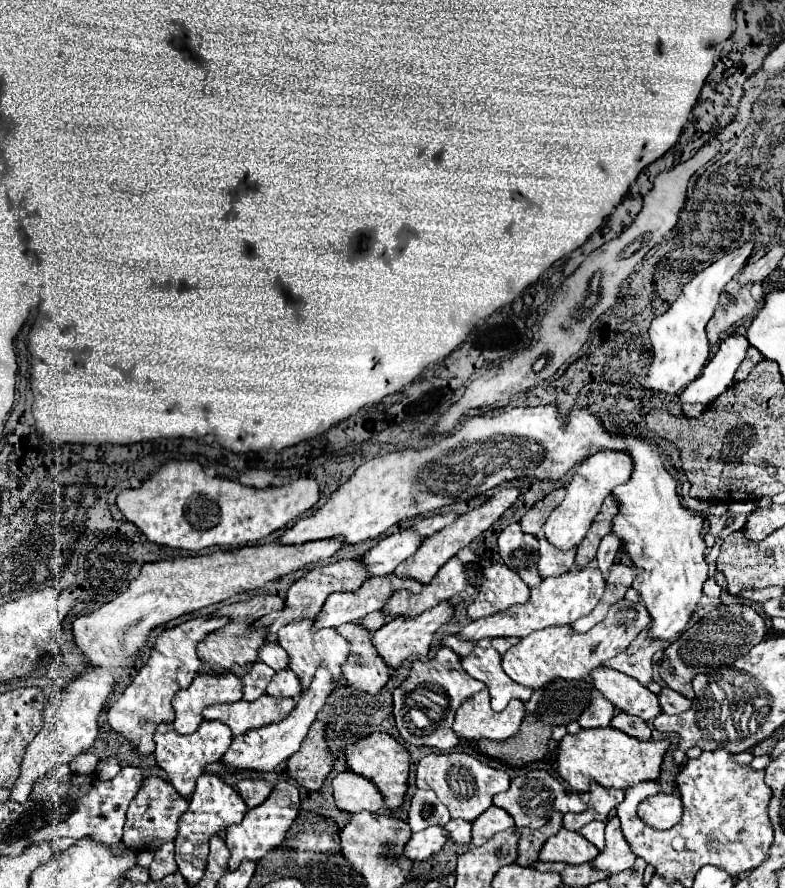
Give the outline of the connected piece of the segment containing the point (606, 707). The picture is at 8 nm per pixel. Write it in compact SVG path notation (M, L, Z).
M594 691L592 693L592 703L590 707L580 715L578 723L582 729L594 729L594 727L608 727L614 717L614 705L602 697L602 693Z

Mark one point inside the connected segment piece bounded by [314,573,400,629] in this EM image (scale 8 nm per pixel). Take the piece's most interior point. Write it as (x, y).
(341, 608)

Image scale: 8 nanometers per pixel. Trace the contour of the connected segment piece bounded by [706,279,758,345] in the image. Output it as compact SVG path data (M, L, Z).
M732 279L722 289L716 313L714 313L712 321L706 327L710 343L712 345L718 343L720 335L724 335L736 321L754 313L756 309L758 309L758 305L750 295L750 285L740 285L736 279Z

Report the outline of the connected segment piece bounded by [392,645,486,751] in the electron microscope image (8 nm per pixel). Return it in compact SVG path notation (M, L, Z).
M442 645L432 659L418 659L412 663L408 677L400 687L394 689L394 719L400 731L400 737L410 745L426 745L438 751L450 751L460 743L460 737L454 733L452 723L458 705L482 691L486 685L474 681L464 669L462 659L446 645Z

